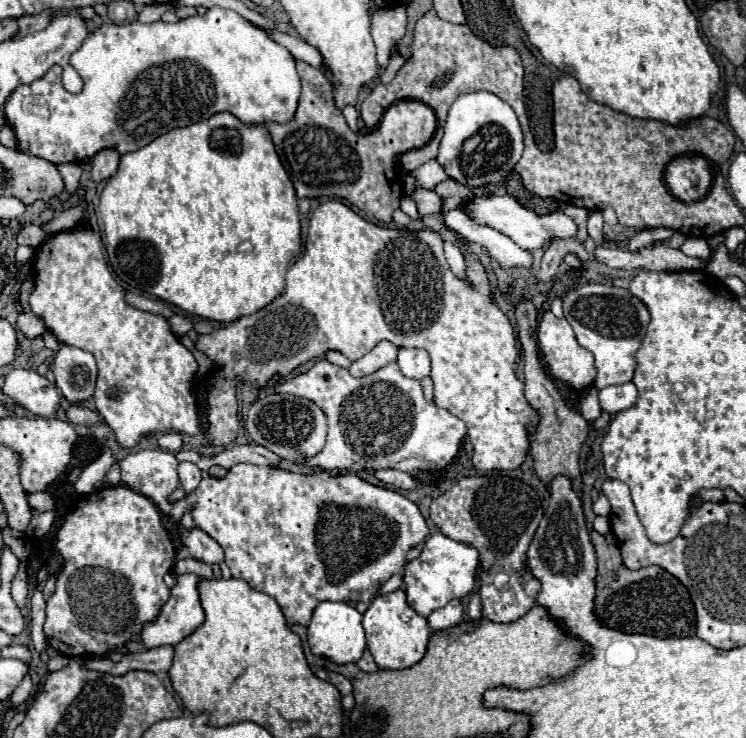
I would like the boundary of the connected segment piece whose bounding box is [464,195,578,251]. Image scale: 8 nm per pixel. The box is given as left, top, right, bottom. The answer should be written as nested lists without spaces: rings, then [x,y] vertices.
[[[502,195],[502,197],[476,197],[464,207],[464,213],[472,217],[480,225],[488,225],[504,235],[508,235],[516,245],[522,249],[534,251],[550,243],[552,239],[572,239],[578,233],[578,225],[572,221],[572,217],[564,215],[562,211],[552,211],[552,213],[536,213],[528,207],[524,207],[516,197],[512,195]]]

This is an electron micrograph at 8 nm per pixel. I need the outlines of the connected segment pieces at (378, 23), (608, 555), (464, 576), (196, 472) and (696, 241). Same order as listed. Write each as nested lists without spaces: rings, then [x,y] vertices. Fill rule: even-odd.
[[[402,5],[388,9],[372,9],[372,37],[378,49],[378,65],[384,69],[396,41],[406,33],[406,9]]]
[[[590,531],[592,545],[598,559],[598,577],[596,577],[596,599],[594,613],[596,619],[624,633],[646,633],[654,637],[692,637],[696,633],[696,609],[686,587],[668,571],[656,565],[632,571],[622,563],[620,549],[608,545],[606,537]]]
[[[434,533],[426,539],[424,551],[418,559],[410,561],[404,567],[404,581],[406,581],[406,595],[408,603],[424,617],[428,617],[434,609],[444,607],[452,599],[462,599],[468,595],[476,585],[476,573],[480,567],[478,551],[462,541],[454,541],[444,533]]]
[[[182,461],[178,465],[178,477],[180,477],[180,483],[182,483],[184,491],[192,493],[198,487],[198,483],[200,483],[200,469],[196,467],[196,463]]]
[[[688,237],[680,249],[686,255],[692,255],[692,257],[710,257],[712,255],[708,243],[704,239],[700,239],[700,237]]]

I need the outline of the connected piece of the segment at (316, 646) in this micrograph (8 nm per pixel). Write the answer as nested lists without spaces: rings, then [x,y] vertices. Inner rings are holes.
[[[334,601],[320,603],[314,609],[312,621],[308,625],[308,645],[314,655],[328,657],[334,663],[356,663],[366,649],[362,615],[350,603],[334,603]]]

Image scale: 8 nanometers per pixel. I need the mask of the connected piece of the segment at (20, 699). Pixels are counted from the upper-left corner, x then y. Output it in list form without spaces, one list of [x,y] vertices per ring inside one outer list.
[[[26,675],[24,681],[16,687],[16,691],[14,691],[12,697],[10,697],[10,701],[12,701],[12,709],[18,707],[18,705],[22,705],[22,703],[26,703],[26,701],[30,699],[30,691],[32,691],[32,681],[30,681],[30,677]]]

